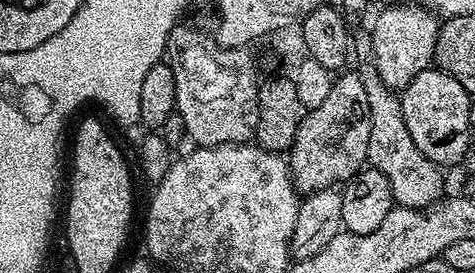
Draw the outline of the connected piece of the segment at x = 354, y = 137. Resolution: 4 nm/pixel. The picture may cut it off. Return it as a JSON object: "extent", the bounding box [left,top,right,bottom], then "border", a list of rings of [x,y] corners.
{"extent":[289,71,369,194],"border":[[[349,71],[336,75],[325,102],[304,115],[295,144],[289,149],[291,179],[300,194],[342,186],[367,164],[369,94],[365,94],[358,71]]]}

